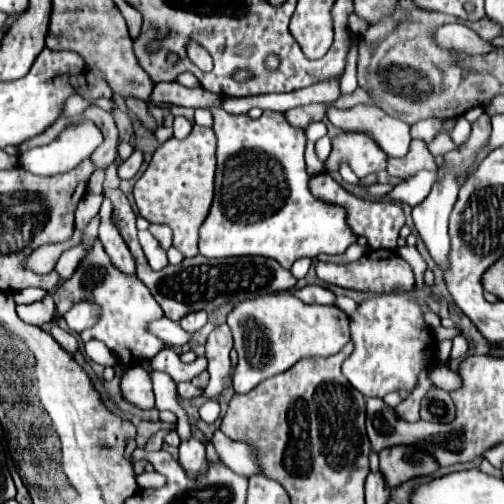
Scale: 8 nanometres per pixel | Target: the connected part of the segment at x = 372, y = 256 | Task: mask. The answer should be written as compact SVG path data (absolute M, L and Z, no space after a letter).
M372 250L362 260L356 260L354 264L334 264L334 262L316 262L316 276L322 282L336 284L340 288L358 290L358 292L392 292L394 288L406 288L410 290L414 286L414 272L406 260L402 260L394 250Z

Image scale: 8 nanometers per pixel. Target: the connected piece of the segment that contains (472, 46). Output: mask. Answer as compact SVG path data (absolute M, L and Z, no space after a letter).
M464 24L438 26L436 32L432 34L432 38L434 38L438 48L458 50L458 52L464 52L468 56L476 56L476 54L484 56L484 54L498 50L494 44L490 44L488 40L482 40L474 30L470 30Z

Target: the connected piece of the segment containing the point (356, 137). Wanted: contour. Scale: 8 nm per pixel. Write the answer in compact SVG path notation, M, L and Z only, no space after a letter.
M340 132L332 138L332 152L324 162L326 172L338 172L342 162L348 162L358 178L386 170L386 152L366 132Z

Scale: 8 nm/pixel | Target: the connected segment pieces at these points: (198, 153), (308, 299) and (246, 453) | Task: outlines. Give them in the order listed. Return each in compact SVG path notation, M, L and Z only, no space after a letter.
M198 124L182 138L170 138L152 156L146 172L134 184L134 200L142 218L150 224L166 224L174 232L174 246L184 256L198 254L198 228L204 222L214 196L216 170L216 136L210 128Z
M304 286L296 290L296 296L306 304L334 304L336 296L322 286Z
M220 430L214 432L212 436L212 444L220 456L220 460L234 472L238 472L240 476L254 476L260 474L260 468L252 456L252 450L236 440L230 440L228 436L224 436Z

